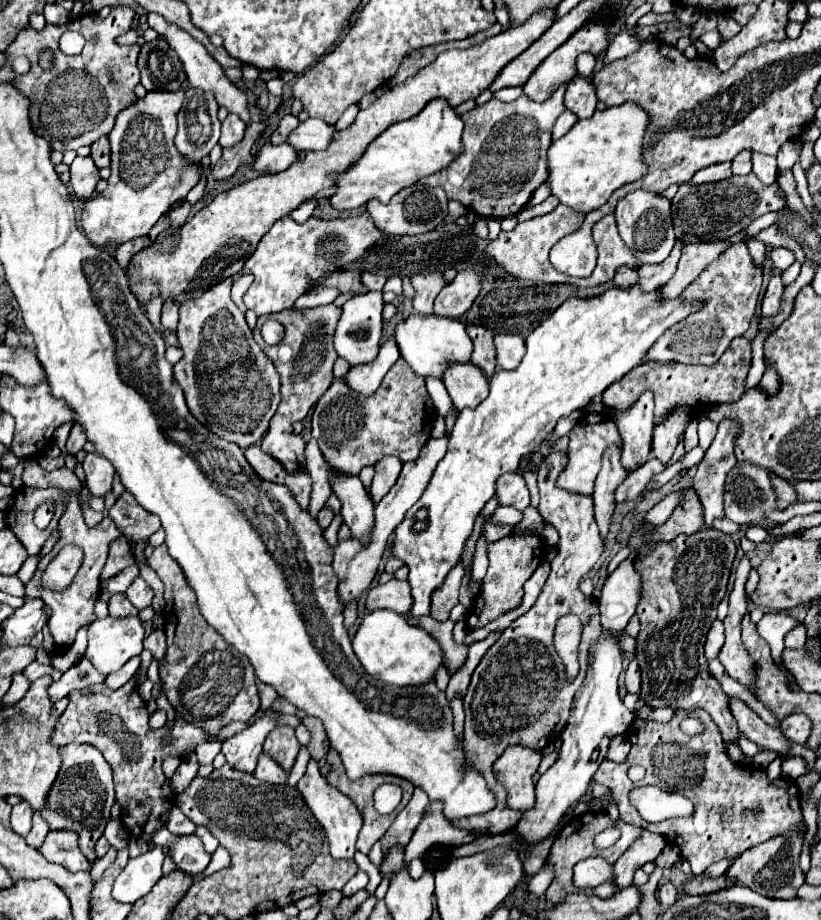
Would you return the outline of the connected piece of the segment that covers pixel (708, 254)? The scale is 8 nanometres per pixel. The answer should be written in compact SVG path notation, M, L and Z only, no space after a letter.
M708 242L708 244L684 244L682 246L682 258L678 262L676 274L662 286L662 298L674 300L682 294L682 290L694 280L722 250L728 248L728 242Z

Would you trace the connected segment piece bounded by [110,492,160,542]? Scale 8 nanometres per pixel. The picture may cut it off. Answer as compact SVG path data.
M126 492L110 508L110 518L120 526L124 536L132 536L136 542L148 540L160 528L158 516L142 510L142 506L138 506L138 502Z

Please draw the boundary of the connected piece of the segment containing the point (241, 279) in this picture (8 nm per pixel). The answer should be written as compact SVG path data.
M248 272L248 274L240 274L238 278L236 278L236 282L234 282L234 286L232 286L232 300L234 300L234 304L244 312L244 302L242 302L242 296L244 296L244 292L246 292L246 288L248 288L248 284L252 282L252 274Z

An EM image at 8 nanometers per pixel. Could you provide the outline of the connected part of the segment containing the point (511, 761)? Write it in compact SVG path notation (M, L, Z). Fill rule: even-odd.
M510 746L496 762L494 774L508 790L508 806L526 812L536 804L532 776L540 764L540 752L524 746Z

